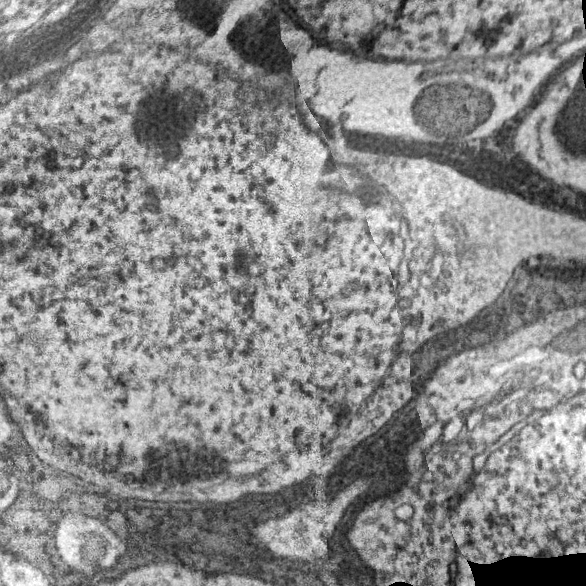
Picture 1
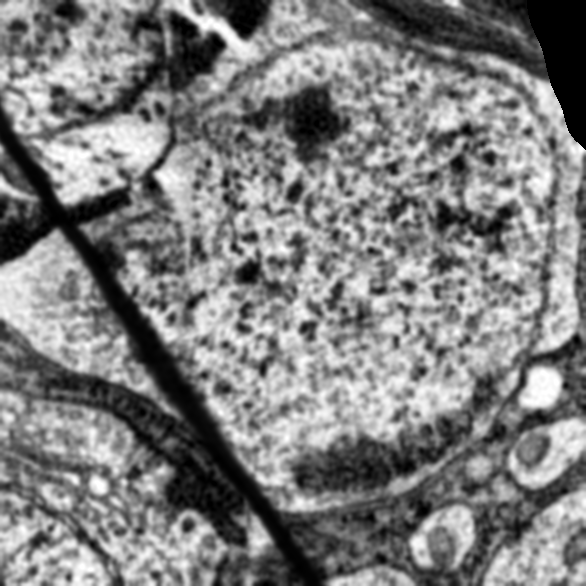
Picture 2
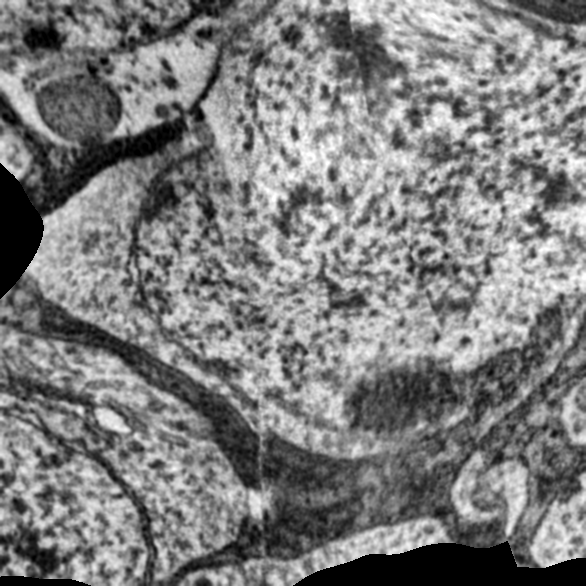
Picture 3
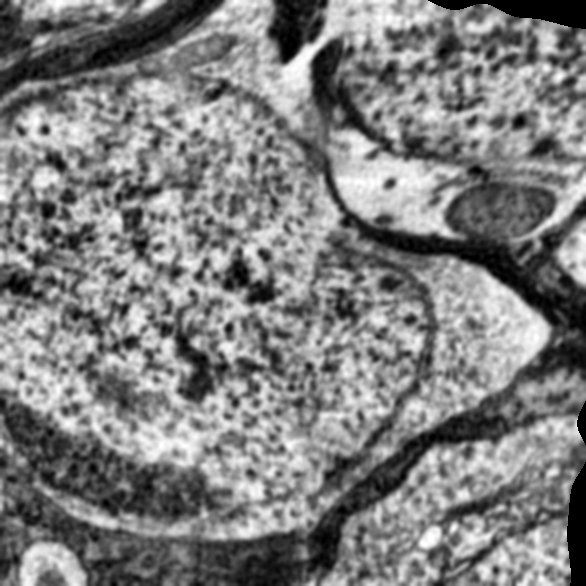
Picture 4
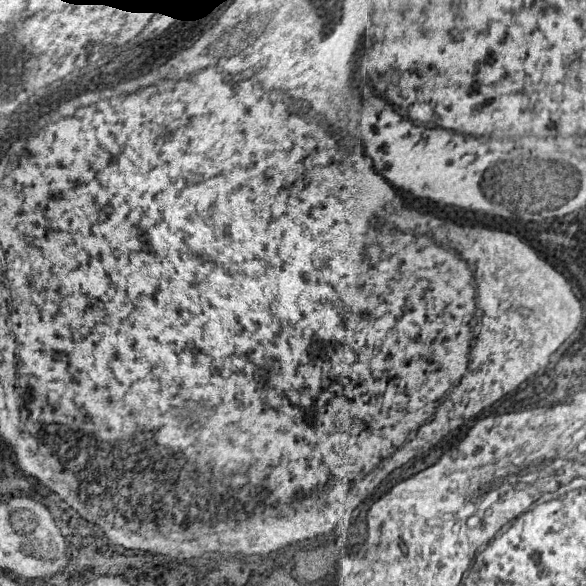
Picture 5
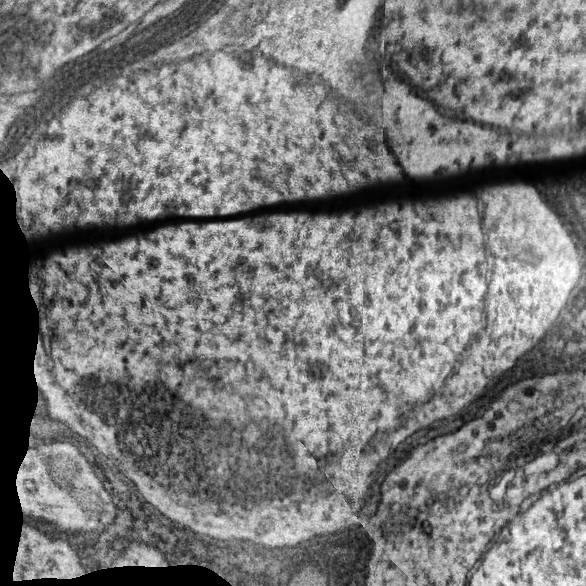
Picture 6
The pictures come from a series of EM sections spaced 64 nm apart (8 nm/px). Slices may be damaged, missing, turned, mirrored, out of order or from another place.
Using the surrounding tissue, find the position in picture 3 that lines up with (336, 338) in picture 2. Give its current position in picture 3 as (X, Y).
(395, 280)

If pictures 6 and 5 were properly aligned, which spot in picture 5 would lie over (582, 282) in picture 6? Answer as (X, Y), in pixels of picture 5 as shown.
(574, 326)

